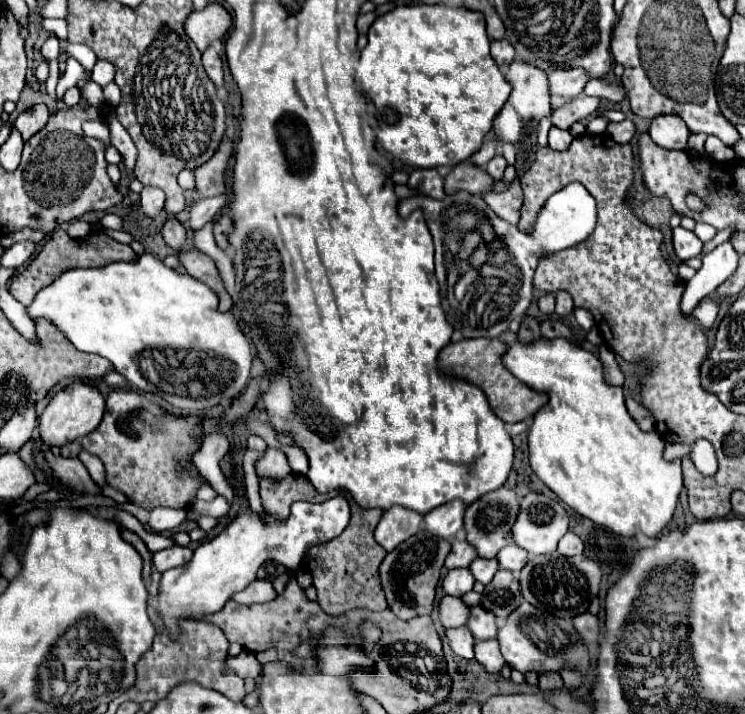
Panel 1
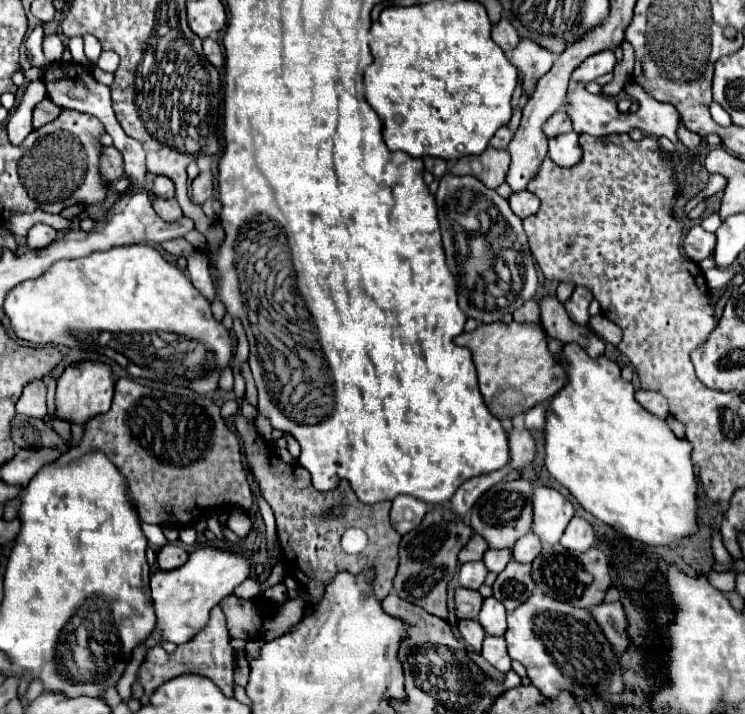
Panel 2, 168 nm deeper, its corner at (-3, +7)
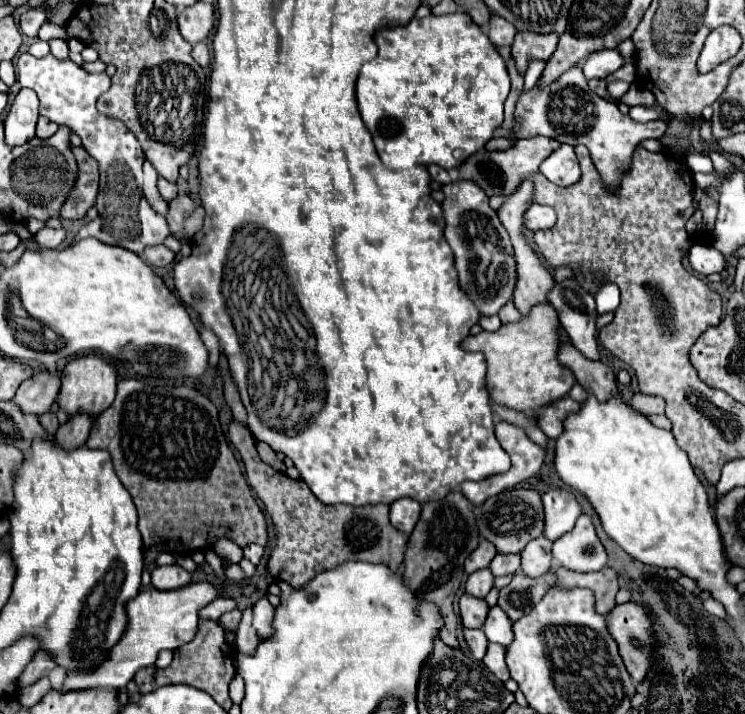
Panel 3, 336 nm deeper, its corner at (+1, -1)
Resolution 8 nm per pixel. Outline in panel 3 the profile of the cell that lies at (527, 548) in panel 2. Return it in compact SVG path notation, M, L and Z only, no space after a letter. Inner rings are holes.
M541 536L537 540L531 540L525 550L521 552L521 568L527 576L537 578L541 574L545 574L551 568L553 556L551 556L551 542Z

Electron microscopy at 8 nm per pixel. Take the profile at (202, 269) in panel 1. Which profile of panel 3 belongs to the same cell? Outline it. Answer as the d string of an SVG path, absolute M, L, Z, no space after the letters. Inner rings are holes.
M159 244L159 246L149 246L149 248L145 248L143 254L141 254L141 258L143 258L149 266L167 266L167 264L171 264L171 262L175 260L175 254L173 254L169 248L165 248L163 244Z

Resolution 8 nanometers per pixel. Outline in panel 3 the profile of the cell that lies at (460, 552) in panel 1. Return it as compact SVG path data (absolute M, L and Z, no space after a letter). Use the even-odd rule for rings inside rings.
M483 540L481 546L473 554L469 554L469 558L465 560L465 572L471 574L475 570L487 568L489 562L495 558L495 554L497 554L497 548L489 540Z

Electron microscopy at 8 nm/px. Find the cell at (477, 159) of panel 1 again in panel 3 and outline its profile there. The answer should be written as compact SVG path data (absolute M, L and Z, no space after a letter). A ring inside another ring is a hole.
M531 60L529 66L527 66L527 70L525 70L525 88L535 86L537 80L541 78L543 70L545 70L545 62L543 60Z

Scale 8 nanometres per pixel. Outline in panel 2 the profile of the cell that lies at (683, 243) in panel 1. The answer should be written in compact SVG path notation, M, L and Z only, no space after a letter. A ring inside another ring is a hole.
M699 224L693 226L683 240L683 250L687 258L691 258L693 262L709 258L713 254L713 246L715 246L715 234L703 230Z

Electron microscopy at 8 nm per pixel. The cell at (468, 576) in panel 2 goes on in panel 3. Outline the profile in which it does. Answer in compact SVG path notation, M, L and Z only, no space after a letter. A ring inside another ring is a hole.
M483 568L483 570L477 570L469 576L467 584L465 584L465 590L467 594L471 596L477 596L477 598L485 598L489 594L489 590L493 588L493 580L495 576L491 574L489 568Z

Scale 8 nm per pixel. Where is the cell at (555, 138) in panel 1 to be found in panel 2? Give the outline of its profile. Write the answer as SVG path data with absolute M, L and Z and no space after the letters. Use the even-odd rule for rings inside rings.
M575 132L559 134L549 138L549 156L553 162L559 166L573 166L581 158L581 146L579 146L579 136Z

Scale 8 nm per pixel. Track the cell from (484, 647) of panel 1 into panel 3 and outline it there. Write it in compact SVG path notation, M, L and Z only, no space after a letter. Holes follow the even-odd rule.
M489 644L487 654L483 658L483 664L501 680L507 682L509 680L509 668L505 664L505 646L501 644Z

